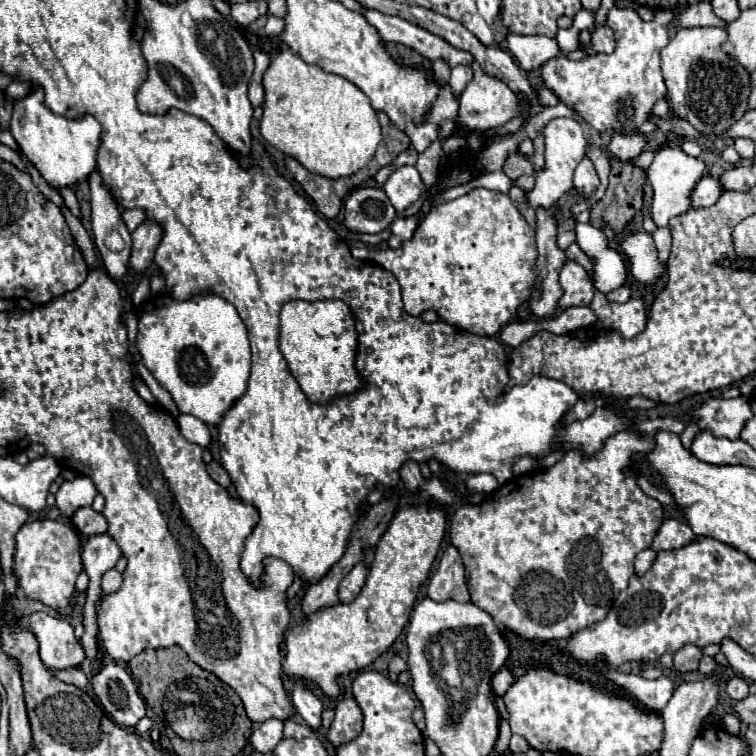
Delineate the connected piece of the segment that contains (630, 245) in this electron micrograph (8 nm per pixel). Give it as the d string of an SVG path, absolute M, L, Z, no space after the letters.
M647 232L629 234L621 242L621 252L627 256L631 274L643 286L657 284L663 278L663 274L667 272L667 266L657 258L657 248L655 248L653 236Z

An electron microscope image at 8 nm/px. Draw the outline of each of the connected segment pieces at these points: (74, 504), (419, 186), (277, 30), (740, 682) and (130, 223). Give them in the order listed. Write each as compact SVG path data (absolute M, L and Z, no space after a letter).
M77 476L75 480L65 480L59 486L59 492L55 494L57 508L61 510L61 516L71 518L79 508L91 506L93 498L97 496L97 488L89 476Z
M403 166L403 168L397 168L389 176L383 190L385 190L387 198L391 200L391 204L395 206L397 214L401 216L401 212L405 212L413 202L417 202L417 198L425 190L425 186L423 186L421 176L415 170L415 166Z
M269 16L263 30L265 30L265 34L269 34L269 36L281 36L281 32L285 30L285 22L283 22L281 18L277 18L277 16Z
M739 676L731 678L731 680L727 682L727 694L729 694L733 700L745 698L745 696L749 694L749 684L747 684L747 680L745 680L745 678L739 678Z
M141 208L123 210L123 222L127 224L127 230L129 230L129 232L133 232L145 218L147 218L147 214L145 214L145 210L141 210Z

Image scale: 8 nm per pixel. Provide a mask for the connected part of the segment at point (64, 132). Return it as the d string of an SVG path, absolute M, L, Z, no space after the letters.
M39 86L29 96L15 102L9 130L23 154L33 162L33 166L53 188L75 186L97 166L97 146L101 134L99 122L91 114L71 120L51 112L43 102L43 90Z

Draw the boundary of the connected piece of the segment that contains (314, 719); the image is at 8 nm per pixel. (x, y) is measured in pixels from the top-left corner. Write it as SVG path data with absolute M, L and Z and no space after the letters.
M293 678L293 688L289 696L295 704L295 710L303 716L303 720L311 726L311 730L317 730L321 726L321 710L323 710L321 700L305 684L301 684L295 678Z

